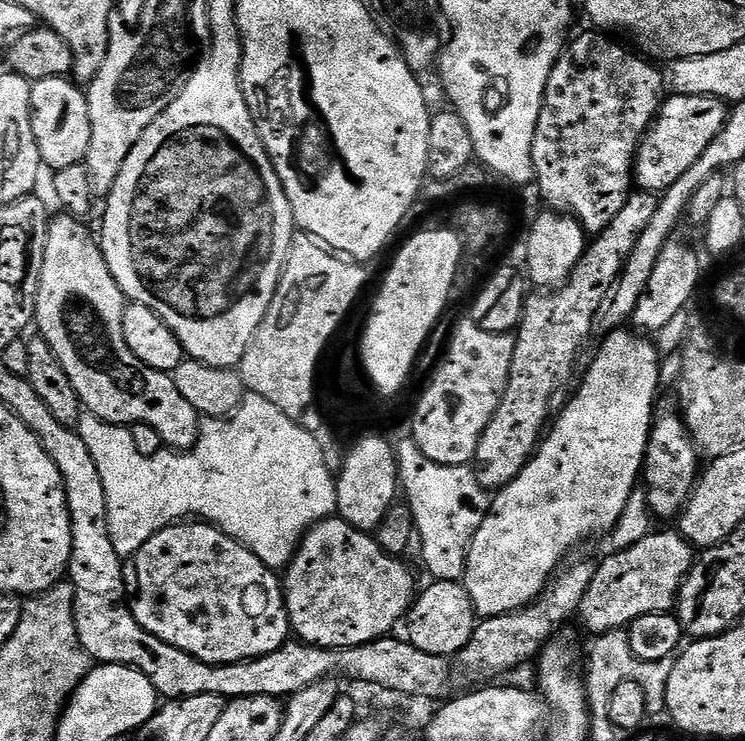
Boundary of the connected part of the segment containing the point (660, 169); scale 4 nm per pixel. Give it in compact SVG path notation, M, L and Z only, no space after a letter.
M669 95L660 105L652 126L636 150L634 161L634 184L641 192L663 194L718 138L728 120L729 105L716 96Z

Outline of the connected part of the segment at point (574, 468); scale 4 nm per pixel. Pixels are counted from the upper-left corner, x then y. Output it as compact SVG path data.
M624 330L609 331L612 333L601 342L580 389L561 410L556 425L554 420L550 431L537 447L536 455L520 471L518 478L514 478L514 482L495 493L488 516L469 547L462 579L477 617L501 616L531 604L548 587L554 573L565 563L564 555L571 548L578 547L591 536L604 536L611 532L622 510L626 510L631 492L638 487L648 449L648 435L652 432L652 418L661 391L659 366L662 356L651 339L632 330L620 331Z

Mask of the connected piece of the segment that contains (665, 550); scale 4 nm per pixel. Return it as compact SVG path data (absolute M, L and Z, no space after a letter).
M652 530L640 542L621 552L613 551L604 561L596 564L596 573L580 603L578 620L581 620L593 634L627 629L638 618L646 614L672 612L680 598L680 588L690 574L694 563L694 548L684 539L679 531L657 532Z

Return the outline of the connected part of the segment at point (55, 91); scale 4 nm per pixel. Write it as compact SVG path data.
M55 76L35 81L30 94L34 138L38 138L38 150L44 168L53 173L66 170L66 166L85 163L90 146L90 110L88 98L75 88L68 76Z

